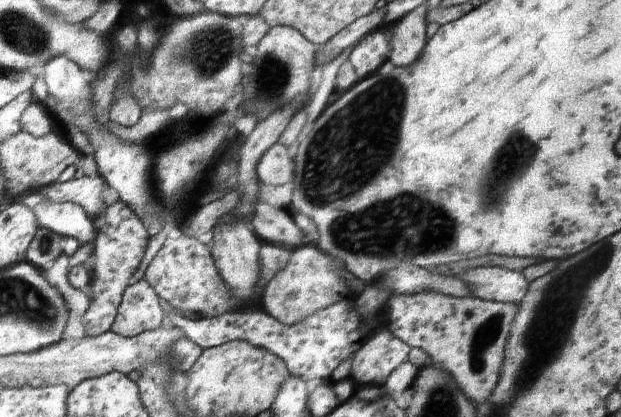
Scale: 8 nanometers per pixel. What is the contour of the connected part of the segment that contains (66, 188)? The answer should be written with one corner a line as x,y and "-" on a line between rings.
100,175
95,178
84,176
79,179
72,178
64,183
51,183
42,191
48,202
78,204
95,221
107,207
102,200
102,189
105,185
106,181

